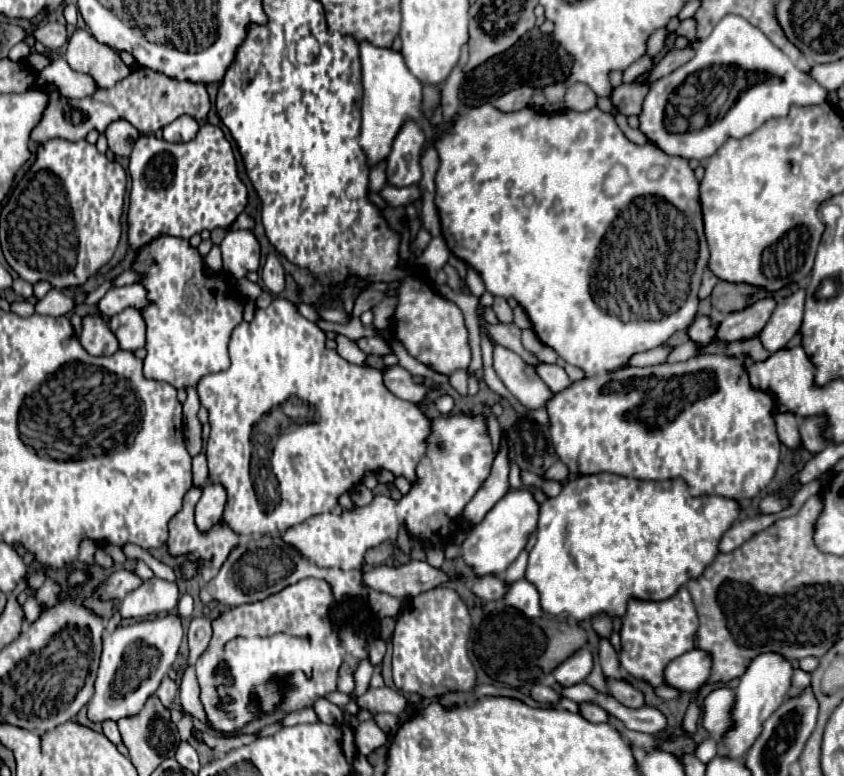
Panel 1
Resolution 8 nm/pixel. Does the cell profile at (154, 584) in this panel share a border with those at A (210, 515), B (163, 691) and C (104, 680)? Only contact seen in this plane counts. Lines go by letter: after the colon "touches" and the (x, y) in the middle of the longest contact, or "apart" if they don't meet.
A: apart
B: apart
C: touches (164, 613)

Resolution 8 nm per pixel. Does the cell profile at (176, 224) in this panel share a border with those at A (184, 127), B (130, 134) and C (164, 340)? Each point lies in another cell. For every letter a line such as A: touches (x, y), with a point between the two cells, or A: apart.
A: touches (185, 141)
B: touches (133, 145)
C: touches (160, 236)

